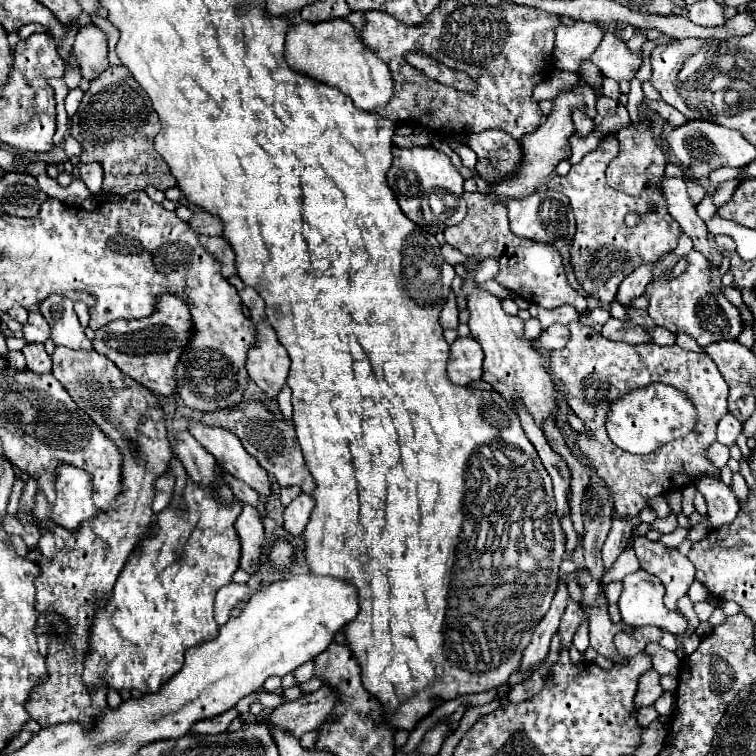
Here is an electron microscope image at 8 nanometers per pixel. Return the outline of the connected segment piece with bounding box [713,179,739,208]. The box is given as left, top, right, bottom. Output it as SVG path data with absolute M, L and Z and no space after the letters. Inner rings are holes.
M735 179L728 180L719 186L713 196L713 204L716 206L716 208L721 207L731 199L731 196L733 195L733 192L735 191L735 188L738 186L738 184L739 182Z

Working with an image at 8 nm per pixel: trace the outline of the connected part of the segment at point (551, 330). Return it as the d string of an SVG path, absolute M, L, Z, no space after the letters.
M553 324L553 326L549 326L549 328L545 328L545 330L541 332L541 336L535 340L535 344L537 344L537 348L541 348L541 350L545 350L545 352L551 352L551 350L561 350L561 348L565 348L567 340L569 340L569 330L567 330L567 326L563 326L563 324Z

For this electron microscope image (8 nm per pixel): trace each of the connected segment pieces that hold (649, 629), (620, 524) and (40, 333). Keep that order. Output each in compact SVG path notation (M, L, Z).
M641 626L633 628L631 632L619 632L615 634L615 646L619 654L625 658L637 656L637 652L643 652L649 642L659 642L663 636L663 628L653 628L653 626Z
M621 518L613 520L611 532L609 532L609 536L607 536L605 544L603 544L603 562L605 562L607 570L611 568L611 564L617 560L617 556L627 546L631 532L633 532L633 522L621 520Z
M29 312L27 324L23 324L25 342L45 342L49 338L49 324L41 316L41 312Z

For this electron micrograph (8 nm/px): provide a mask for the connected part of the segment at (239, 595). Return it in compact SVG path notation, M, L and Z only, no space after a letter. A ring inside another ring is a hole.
M227 584L215 596L215 620L217 624L225 624L231 618L231 608L249 600L247 584Z

